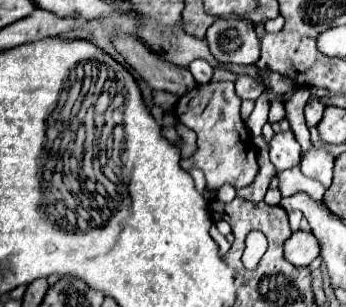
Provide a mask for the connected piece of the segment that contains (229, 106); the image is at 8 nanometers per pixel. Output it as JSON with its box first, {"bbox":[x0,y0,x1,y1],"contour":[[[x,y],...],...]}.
{"bbox":[176,81,256,191],"contour":[[[218,81],[190,91],[188,95],[180,97],[176,105],[180,121],[198,135],[198,151],[188,159],[188,167],[196,167],[204,173],[208,191],[218,191],[226,183],[234,189],[242,189],[256,179],[256,147],[250,139],[246,123],[240,117],[240,103],[242,101],[234,91],[234,83]]]}

